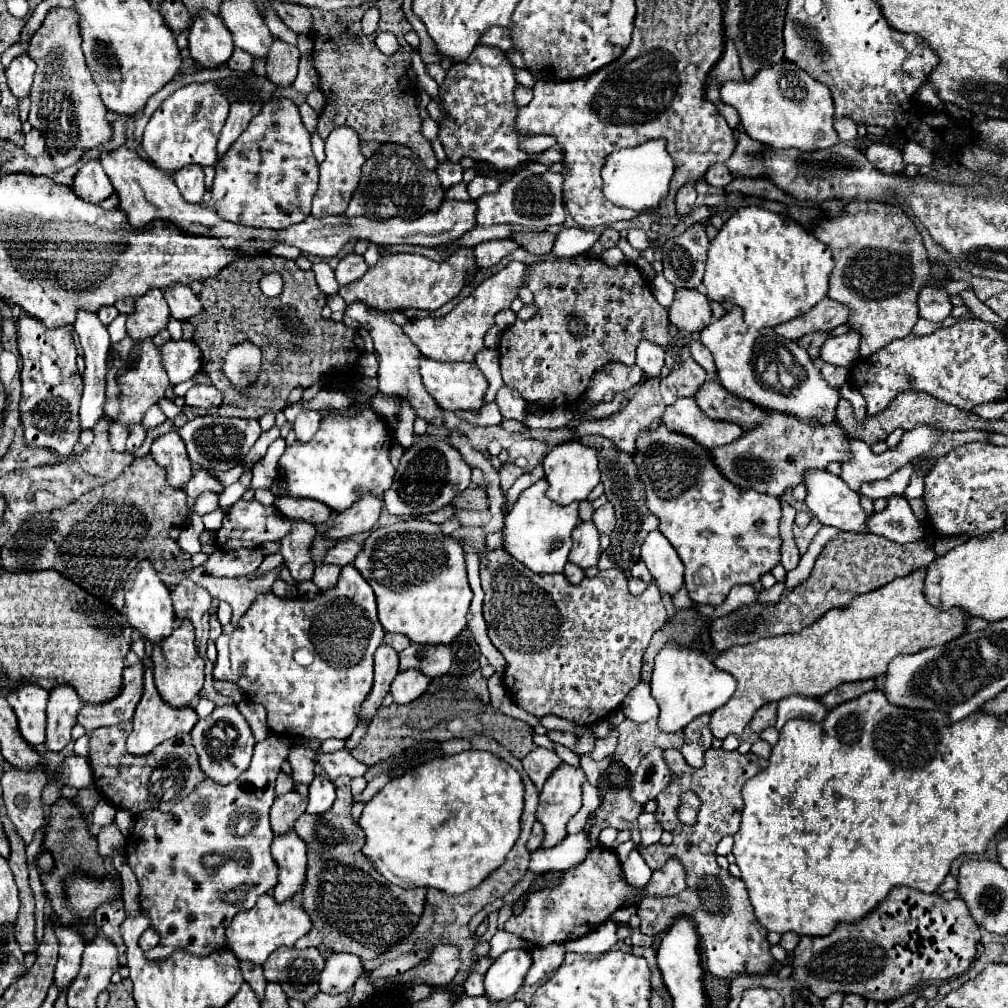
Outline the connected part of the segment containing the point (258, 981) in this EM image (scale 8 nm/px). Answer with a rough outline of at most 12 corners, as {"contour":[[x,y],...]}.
{"contour":[[241,961],[243,979],[255,995],[263,999],[265,977],[263,967],[251,961]]}

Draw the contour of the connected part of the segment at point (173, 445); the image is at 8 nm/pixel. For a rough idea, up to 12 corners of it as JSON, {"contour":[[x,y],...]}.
{"contour":[[177,427],[153,441],[151,455],[171,487],[191,479],[191,459]]}

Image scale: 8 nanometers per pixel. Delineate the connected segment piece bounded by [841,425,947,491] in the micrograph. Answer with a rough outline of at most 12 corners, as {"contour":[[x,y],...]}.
{"contour":[[935,425],[905,431],[899,445],[875,455],[851,439],[853,459],[841,477],[861,483],[887,479],[917,457],[931,453],[947,431]]}

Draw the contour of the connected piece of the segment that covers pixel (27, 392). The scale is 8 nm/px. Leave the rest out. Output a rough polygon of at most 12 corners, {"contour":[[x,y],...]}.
{"contour":[[21,309],[27,445],[69,457],[83,393],[69,325]]}

